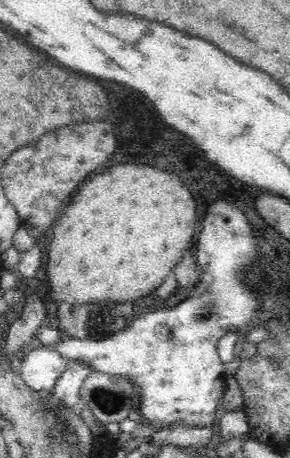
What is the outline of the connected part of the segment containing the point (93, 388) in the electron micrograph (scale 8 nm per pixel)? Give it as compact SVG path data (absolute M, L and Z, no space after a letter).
M90 371L80 388L80 397L100 424L122 422L140 403L136 387L128 379L100 371Z

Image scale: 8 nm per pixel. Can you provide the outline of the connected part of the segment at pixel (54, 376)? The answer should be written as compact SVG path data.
M28 347L20 356L20 375L32 390L53 393L56 381L65 371L68 360L55 347Z

